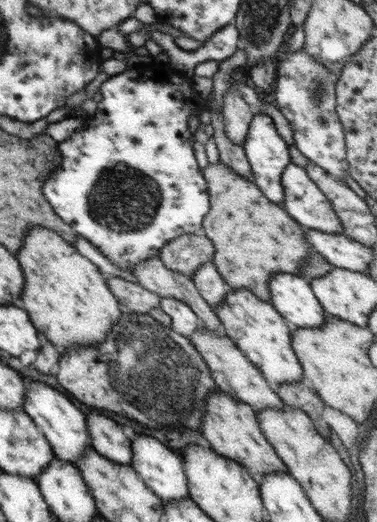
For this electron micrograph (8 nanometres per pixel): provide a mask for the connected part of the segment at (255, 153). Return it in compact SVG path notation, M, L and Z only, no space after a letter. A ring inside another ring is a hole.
M256 114L253 116L249 125L249 130L246 134L246 139L243 141L242 146L253 173L253 182L260 188L260 191L264 193L272 204L283 207L284 188L281 183L281 177L284 168L291 161L290 153L288 152L289 145L282 140L282 137L278 134L274 124L272 118L266 114Z

